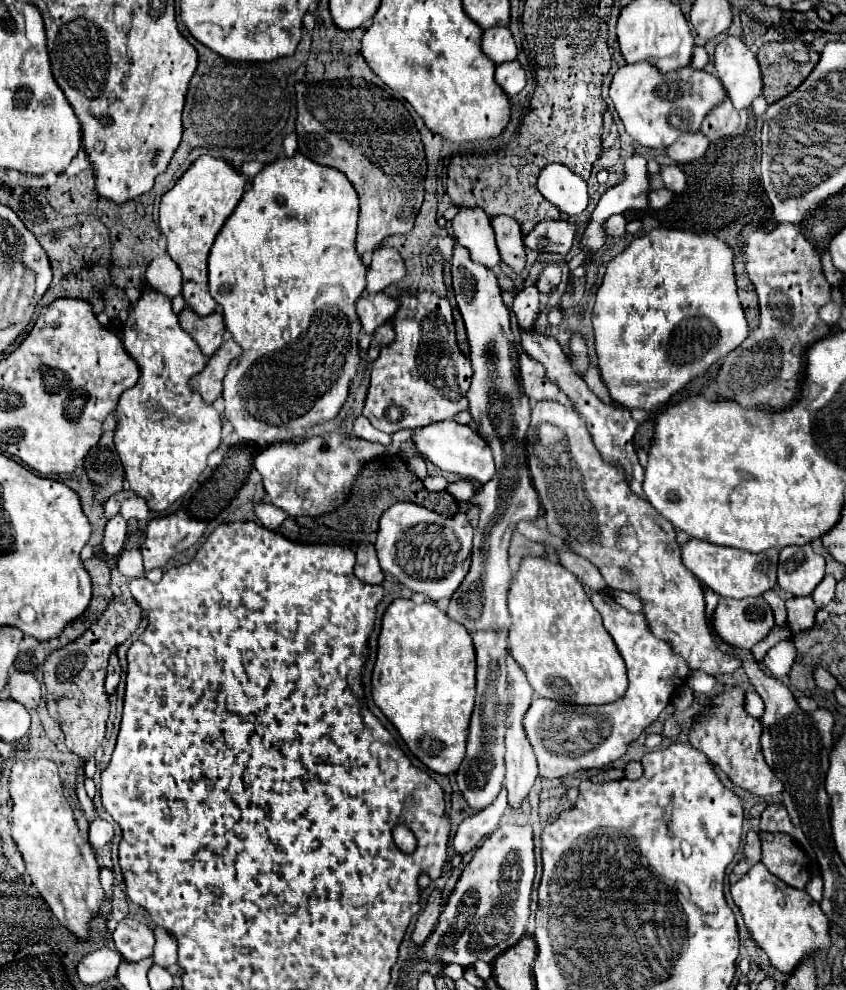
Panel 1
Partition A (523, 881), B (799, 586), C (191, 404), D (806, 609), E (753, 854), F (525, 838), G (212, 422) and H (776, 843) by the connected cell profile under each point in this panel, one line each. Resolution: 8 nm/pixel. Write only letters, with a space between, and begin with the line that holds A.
A F
B
C G
D
E
H

